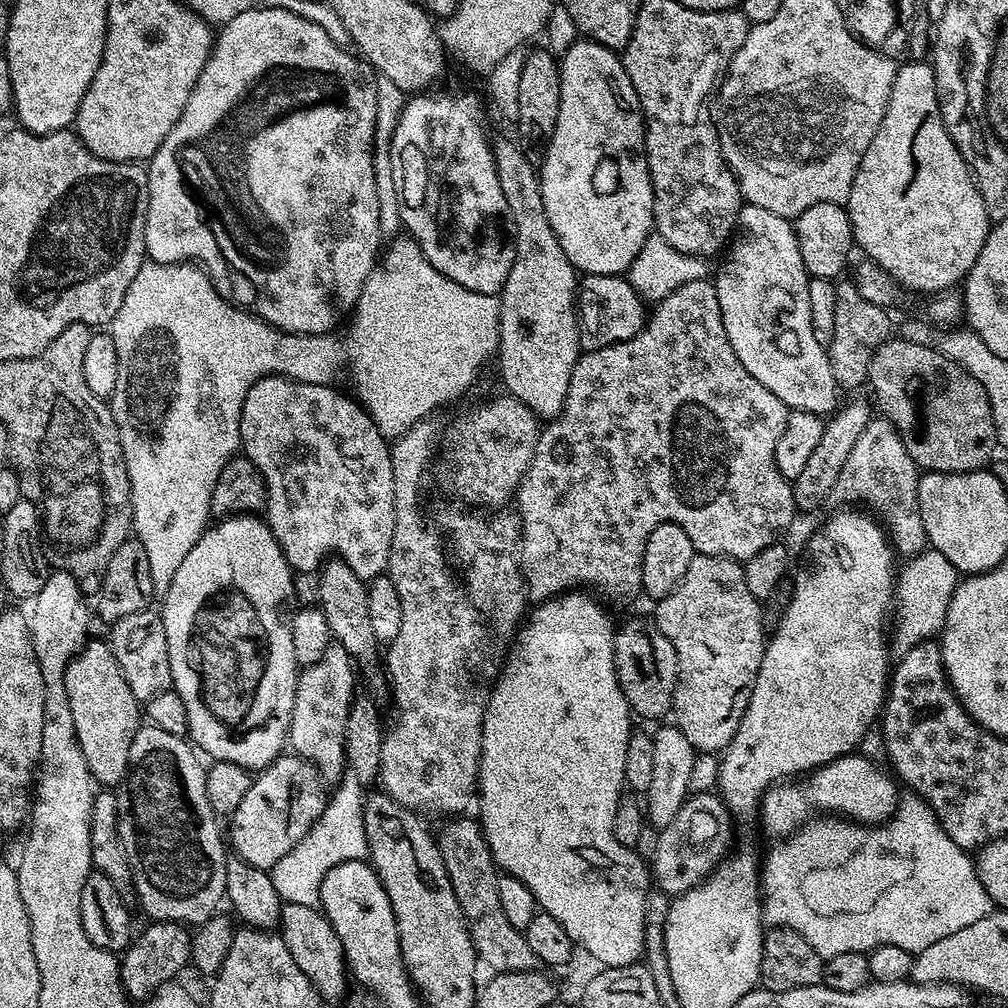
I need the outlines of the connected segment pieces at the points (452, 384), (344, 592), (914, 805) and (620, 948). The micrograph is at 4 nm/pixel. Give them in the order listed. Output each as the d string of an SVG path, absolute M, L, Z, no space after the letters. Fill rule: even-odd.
M400 234L395 237L392 245L383 249L378 263L366 278L362 286L362 294L356 300L356 306L351 313L352 325L348 328L348 341L343 344L340 340L335 340L335 335L325 334L322 336L297 336L294 332L286 332L261 320L259 316L243 307L237 306L220 296L216 292L212 279L208 277L207 271L203 267L197 266L192 262L146 262L138 270L134 282L130 282L130 290L126 290L126 298L118 310L118 314L112 319L110 331L114 338L114 350L118 350L118 382L116 389L112 391L110 400L120 400L120 396L160 396L160 400L148 400L148 408L136 408L136 416L124 408L124 416L120 416L120 404L110 404L112 416L116 419L120 430L120 445L124 451L124 460L132 460L132 470L128 473L128 481L132 484L132 515L137 521L140 520L172 520L172 548L168 544L160 544L160 532L152 528L148 536L143 537L146 546L146 554L150 558L152 567L153 585L167 586L174 578L174 573L178 571L178 566L182 566L182 558L190 554L194 542L209 527L210 513L212 511L212 491L214 482L218 482L218 474L226 466L226 462L237 455L240 448L240 415L244 409L244 399L248 396L254 382L258 382L264 376L287 376L290 380L306 382L307 384L332 384L335 376L344 368L344 352L348 355L348 372L352 375L352 384L356 387L354 396L362 405L365 412L372 417L378 426L378 430L385 438L399 438L404 433L409 432L418 423L427 421L428 416L435 408L440 408L443 404L448 404L451 400L456 400L472 383L476 380L476 375L480 372L480 367L488 359L497 355L500 346L500 302L496 296L487 296L474 290L466 290L458 282L446 278L429 260L422 254L420 245L407 235Z
M332 558L319 569L320 600L318 606L326 614L326 622L330 626L333 639L342 645L353 661L362 669L362 676L368 679L367 691L377 701L387 701L390 696L390 685L383 667L376 665L376 659L381 659L382 648L374 634L374 626L370 622L370 606L368 605L368 586L346 562ZM361 664L361 665L360 665ZM364 667L364 672L363 668Z
M908 794L906 797L905 795L899 801L896 812L887 821L886 826L865 826L863 823L849 822L844 818L818 819L808 820L803 827L793 832L790 838L777 843L780 845L768 857L763 857L762 915L769 925L789 928L802 938L806 938L806 942L810 942L810 946L814 946L814 950L819 956L827 958L834 954L846 954L847 952L867 953L880 944L902 946L902 950L915 954L926 950L926 946L938 942L938 938L946 938L946 934L954 934L954 930L962 930L993 911L992 899L986 894L986 890L978 878L973 857L965 849L958 847L946 834L946 830L942 830L942 826L936 820L936 815L932 812L932 807L926 801L921 800L919 796Z
M580 590L565 592L564 595L556 597L554 600L545 600L532 612L532 621L525 623L523 627L517 631L506 657L506 663L499 676L496 677L496 685L492 687L492 697L488 699L488 705L484 707L484 721L482 722L482 750L480 751L480 775L478 777L478 801L480 800L480 816L478 815L478 823L481 830L484 832L485 841L490 846L492 857L496 860L497 869L503 870L507 875L518 878L530 886L530 890L534 890L534 898L538 905L539 911L550 914L550 918L554 918L559 922L566 934L570 934L573 945L577 949L585 948L594 959L597 960L597 965L606 968L621 968L627 964L635 964L644 955L644 919L646 918L646 906L648 905L648 893L650 885L648 885L648 868L644 865L644 860L639 856L639 851L622 846L618 842L618 838L614 838L614 814L618 810L622 799L622 793L625 791L626 785L624 782L624 767L626 766L626 754L628 746L632 743L632 733L634 731L634 713L629 708L626 698L620 689L620 683L616 677L616 667L614 666L614 642L616 641L616 633L613 631L609 636L560 636L560 608L601 608L602 604L599 599L593 598L591 595L585 594Z

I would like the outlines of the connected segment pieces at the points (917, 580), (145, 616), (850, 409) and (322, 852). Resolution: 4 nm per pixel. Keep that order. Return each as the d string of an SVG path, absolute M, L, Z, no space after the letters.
M925 550L905 564L908 565L901 572L899 569L894 580L894 627L890 632L891 647L900 654L933 639L943 629L946 610L950 610L950 598L958 583L955 566L935 550Z
M159 611L135 612L115 621L111 628L112 656L118 662L130 686L130 694L134 694L134 698L138 701L147 702L153 700L159 692L169 691L172 688L170 650L166 646L166 630L164 621L160 619Z
M856 400L845 408L843 405L835 414L827 417L822 438L818 438L814 454L810 454L810 458L806 461L806 470L802 470L802 474L798 474L798 478L792 484L794 502L801 513L812 512L815 508L822 507L824 503L829 503L834 486L838 482L838 474L850 450L854 450L854 442L862 438L862 430L866 430L866 426L874 418L873 405L869 404L864 400Z
M345 769L343 775L340 777L340 781L335 788L331 791L332 794L332 802L330 806L325 810L321 820L320 825L313 825L309 827L308 832L305 836L300 839L299 843L295 844L293 848L288 851L283 858L279 862L276 863L274 867L270 870L270 875L272 877L272 881L274 882L274 888L278 892L281 901L283 903L294 903L300 904L302 906L308 907L317 907L319 905L320 894L321 894L321 886L326 878L326 876L335 868L336 865L340 865L346 861L354 861L354 860L364 860L368 856L368 835L365 832L365 816L364 816L364 801L366 799L365 793L362 794L362 788L364 788L363 781L361 781L358 776L350 769Z

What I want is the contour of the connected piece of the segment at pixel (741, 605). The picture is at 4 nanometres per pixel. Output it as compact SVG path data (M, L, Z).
M697 556L690 562L682 582L668 596L655 601L657 628L670 638L674 654L678 654L678 686L674 694L675 727L690 742L690 746L700 754L720 754L734 738L746 706L750 706L750 694L754 694L754 682L762 666L766 647L766 632L760 621L761 601L746 590L744 565L728 556Z

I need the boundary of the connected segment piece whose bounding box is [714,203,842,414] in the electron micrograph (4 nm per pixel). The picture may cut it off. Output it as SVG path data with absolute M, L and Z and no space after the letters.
M745 203L740 209L738 231L733 235L727 252L728 261L714 276L714 283L718 306L722 310L722 326L726 326L726 338L730 338L734 354L738 354L738 362L742 362L742 366L746 366L746 370L750 370L770 394L778 394L790 410L835 413L838 408L836 399L842 395L842 389L836 382L825 345L814 338L810 318L810 277L798 250L793 221L787 216L770 214L770 210L762 210L762 206Z

